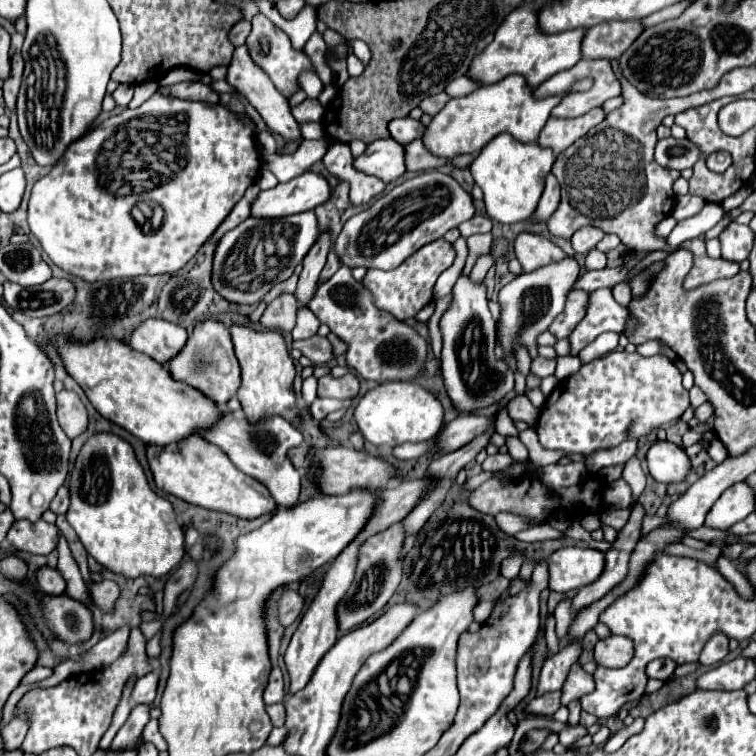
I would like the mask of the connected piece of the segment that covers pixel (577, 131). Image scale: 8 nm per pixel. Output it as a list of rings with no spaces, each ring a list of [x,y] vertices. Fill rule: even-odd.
[[[601,107],[591,109],[585,115],[579,115],[573,119],[549,117],[549,121],[545,123],[545,127],[539,133],[537,143],[541,147],[551,147],[557,155],[557,153],[561,153],[561,149],[567,149],[569,145],[573,145],[573,141],[583,137],[591,127],[595,127],[603,119],[605,119],[605,111]]]

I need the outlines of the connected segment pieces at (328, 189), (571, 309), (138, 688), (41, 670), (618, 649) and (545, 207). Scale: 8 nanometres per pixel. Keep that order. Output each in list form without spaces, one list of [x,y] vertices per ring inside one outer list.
[[[303,173],[287,183],[279,183],[269,191],[261,191],[251,207],[255,217],[287,217],[315,209],[331,199],[333,187],[317,173]]]
[[[569,293],[565,309],[561,315],[557,315],[553,319],[553,323],[549,325],[549,333],[553,333],[555,339],[565,339],[569,337],[569,333],[581,323],[581,319],[585,317],[587,311],[587,301],[589,295],[587,293]]]
[[[149,673],[141,677],[133,687],[131,701],[133,703],[153,703],[157,695],[157,683],[159,683],[159,673]]]
[[[35,667],[31,673],[27,673],[27,677],[25,677],[25,681],[23,681],[23,683],[43,681],[43,679],[47,679],[51,673],[53,673],[53,669],[49,669],[49,667]]]
[[[611,635],[607,639],[599,639],[595,645],[595,661],[605,667],[625,667],[633,657],[633,641],[629,637]]]
[[[549,173],[545,177],[545,191],[539,199],[539,205],[537,205],[533,219],[535,221],[547,221],[553,215],[553,211],[557,209],[557,205],[559,205],[559,185],[557,185],[555,175]]]

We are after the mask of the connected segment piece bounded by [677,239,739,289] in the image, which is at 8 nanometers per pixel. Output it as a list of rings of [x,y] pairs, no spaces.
[[[703,239],[685,241],[677,249],[687,249],[687,251],[693,253],[693,267],[683,281],[685,289],[693,289],[697,285],[715,281],[717,277],[733,277],[733,275],[739,273],[739,263],[727,261],[723,257],[711,259],[705,251],[705,241]]]

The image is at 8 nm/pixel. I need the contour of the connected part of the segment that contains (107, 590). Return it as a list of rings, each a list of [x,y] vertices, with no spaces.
[[[91,581],[87,585],[91,599],[103,609],[103,611],[111,611],[115,599],[119,597],[119,587],[115,581]]]

